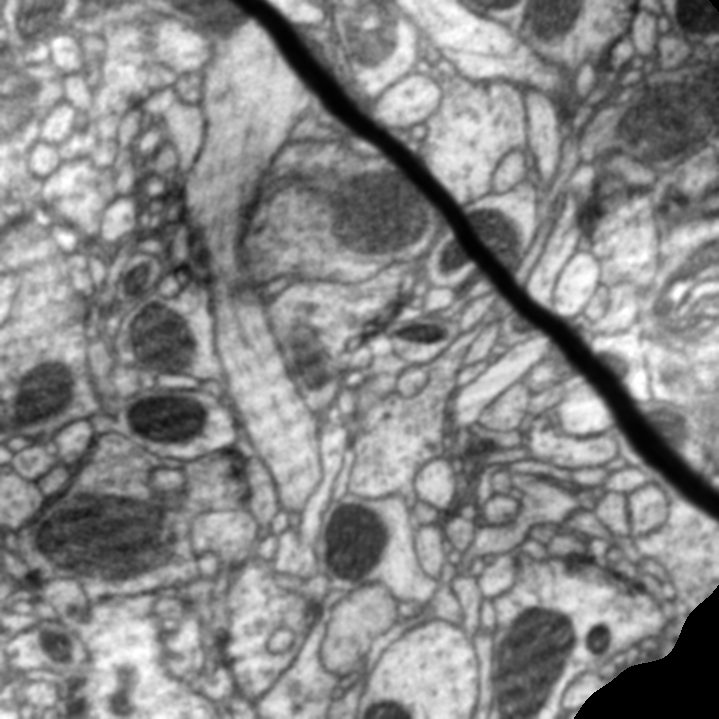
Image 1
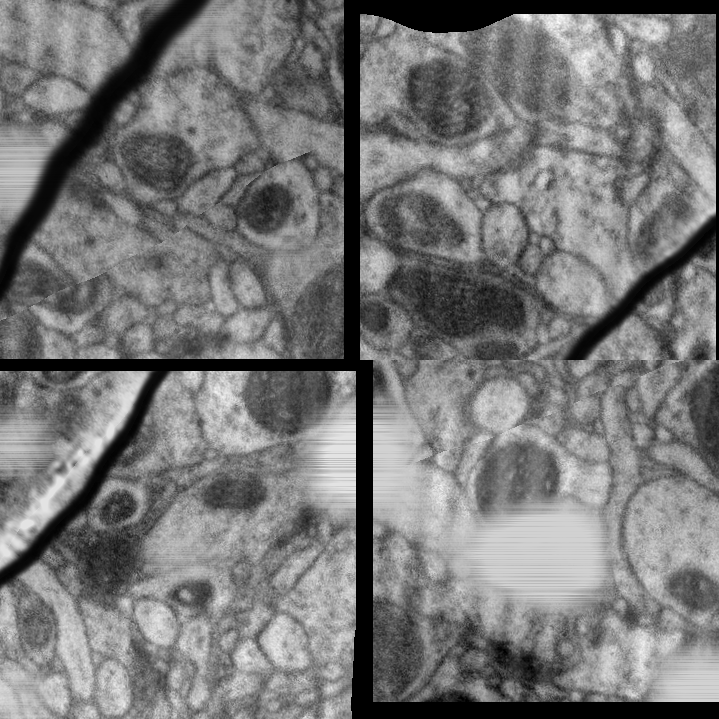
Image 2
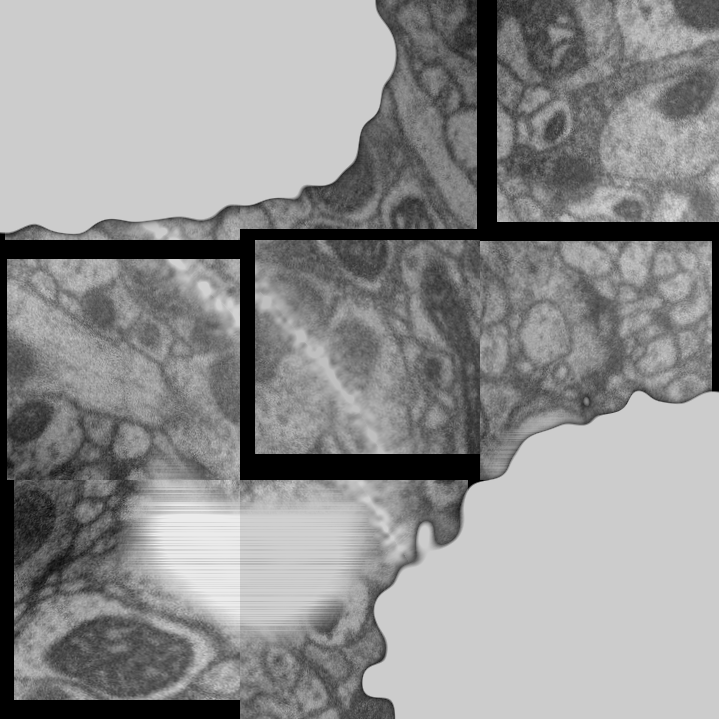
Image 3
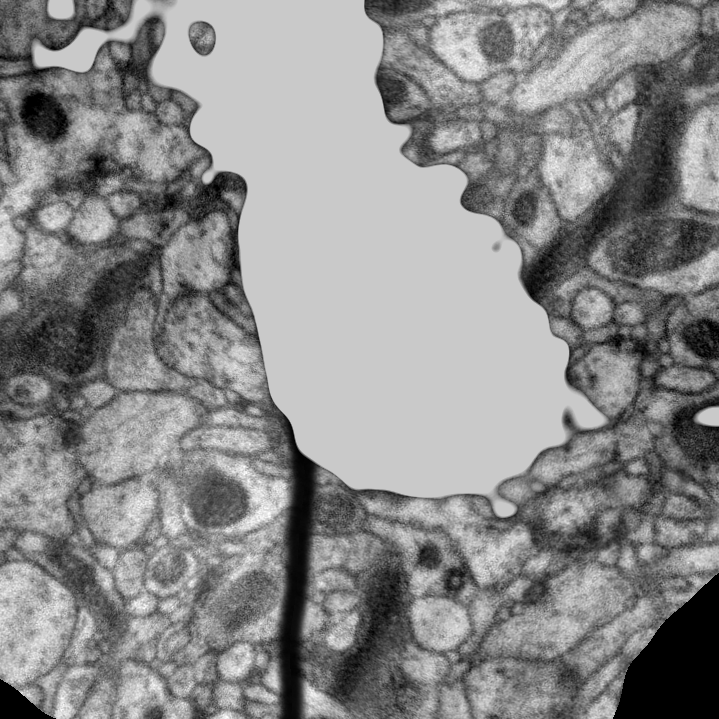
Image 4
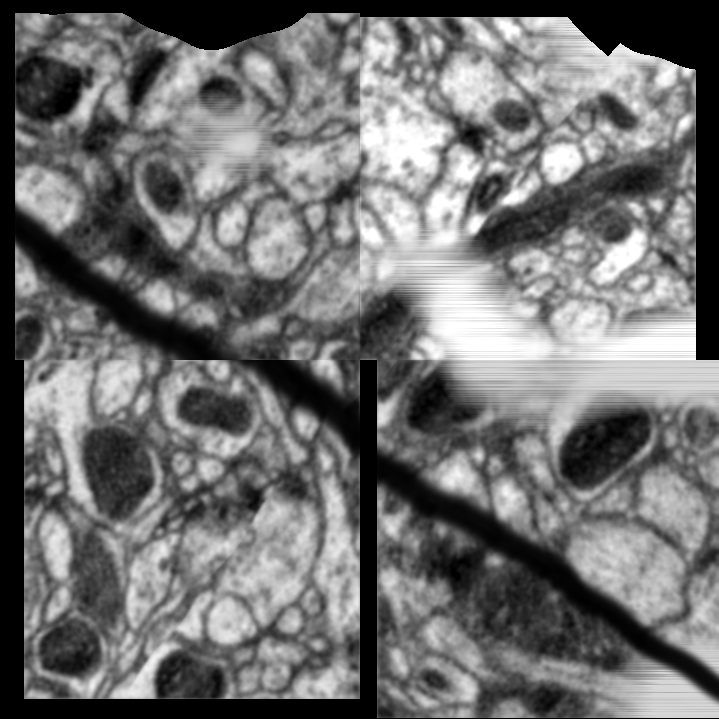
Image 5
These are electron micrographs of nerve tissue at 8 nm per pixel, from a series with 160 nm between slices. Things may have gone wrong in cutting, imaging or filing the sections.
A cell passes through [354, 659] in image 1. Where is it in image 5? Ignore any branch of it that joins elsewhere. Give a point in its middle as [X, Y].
[666, 499]

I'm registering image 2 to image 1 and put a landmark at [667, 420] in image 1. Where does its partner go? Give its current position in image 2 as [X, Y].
[209, 491]

